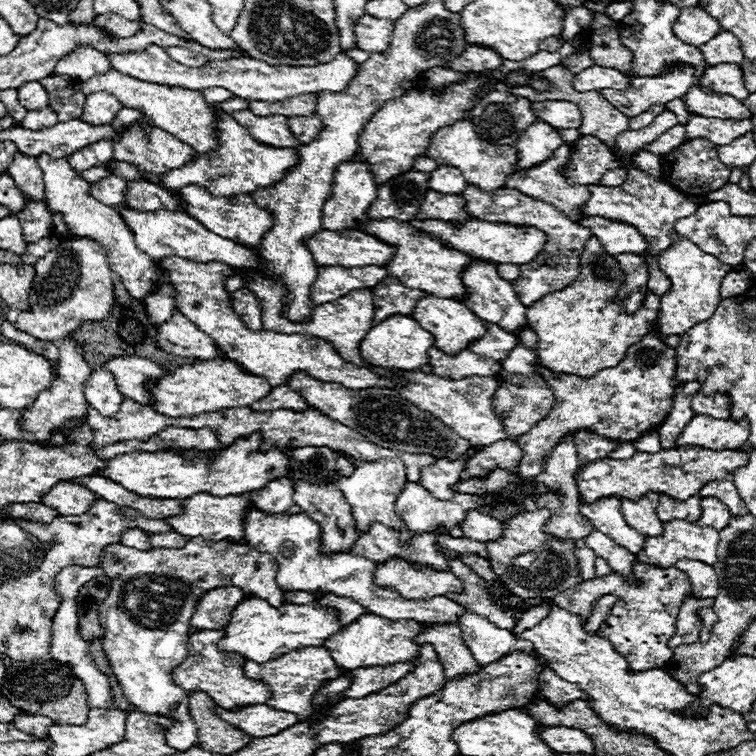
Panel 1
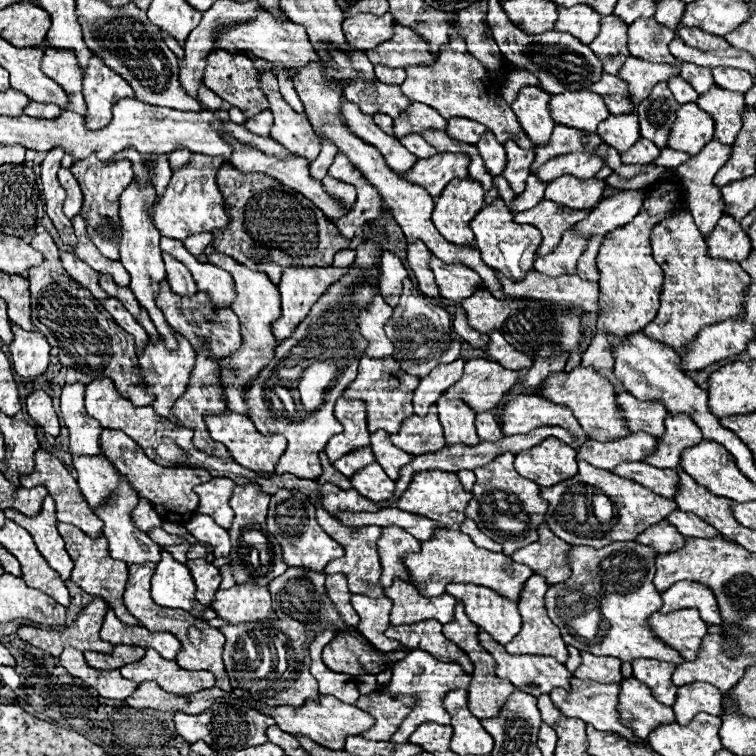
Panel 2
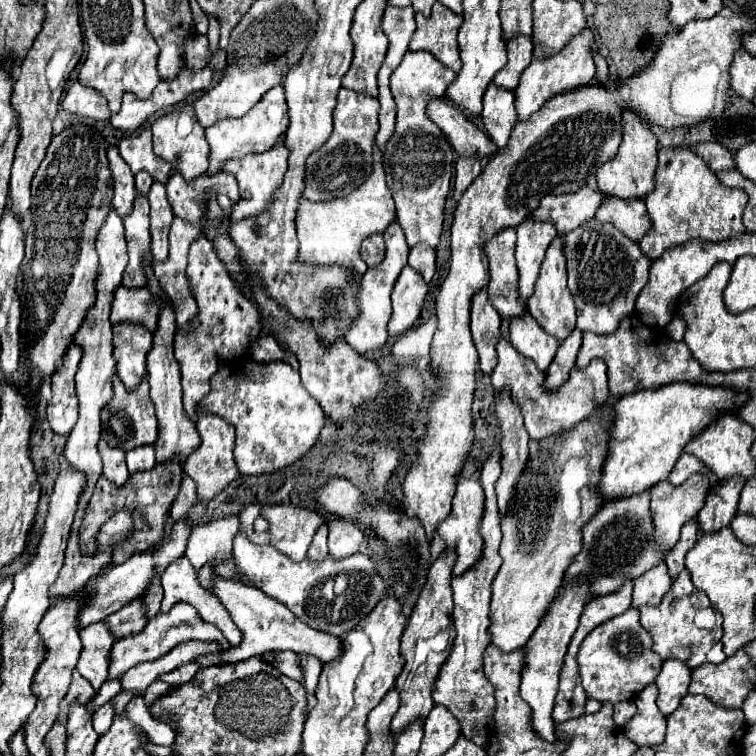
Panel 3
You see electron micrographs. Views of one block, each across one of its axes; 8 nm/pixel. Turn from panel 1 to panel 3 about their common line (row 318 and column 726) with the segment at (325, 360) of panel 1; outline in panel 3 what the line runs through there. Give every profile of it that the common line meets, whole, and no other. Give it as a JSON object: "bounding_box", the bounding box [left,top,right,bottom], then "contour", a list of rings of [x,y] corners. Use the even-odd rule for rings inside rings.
{"bounding_box":[640,148,748,260],"contour":[[[686,148],[660,150],[654,190],[646,194],[644,202],[652,220],[652,230],[640,240],[640,248],[652,260],[656,260],[664,250],[684,244],[690,238],[722,242],[746,232],[742,224],[742,212],[748,202],[746,192],[722,188],[706,162]]]}

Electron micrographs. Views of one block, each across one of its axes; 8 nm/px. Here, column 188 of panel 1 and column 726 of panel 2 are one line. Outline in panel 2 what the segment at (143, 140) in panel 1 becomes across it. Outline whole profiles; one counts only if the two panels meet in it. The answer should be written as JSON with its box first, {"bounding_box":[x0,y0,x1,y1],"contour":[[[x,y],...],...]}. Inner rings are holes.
{"bounding_box":[674,140,732,238],"contour":[[[712,140],[708,146],[704,146],[704,150],[698,156],[690,158],[688,162],[684,162],[682,166],[678,166],[674,170],[684,184],[686,204],[694,218],[694,224],[698,226],[698,230],[704,238],[706,238],[706,234],[710,234],[710,230],[714,230],[718,218],[722,218],[722,194],[720,194],[720,188],[712,184],[712,180],[714,180],[716,172],[726,164],[730,154],[732,154],[732,146],[724,146],[718,140]]]}

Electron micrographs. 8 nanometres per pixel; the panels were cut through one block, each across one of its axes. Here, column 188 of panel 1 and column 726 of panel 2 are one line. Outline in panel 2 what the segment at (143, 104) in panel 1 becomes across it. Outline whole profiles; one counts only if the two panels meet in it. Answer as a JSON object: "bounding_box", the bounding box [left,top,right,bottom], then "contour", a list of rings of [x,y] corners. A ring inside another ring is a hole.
{"bounding_box":[696,86,744,146],"contour":[[[712,86],[706,94],[696,100],[700,110],[706,110],[716,122],[714,138],[722,144],[732,146],[740,128],[742,128],[742,108],[744,108],[744,94],[730,94],[728,90],[718,90]]]}

